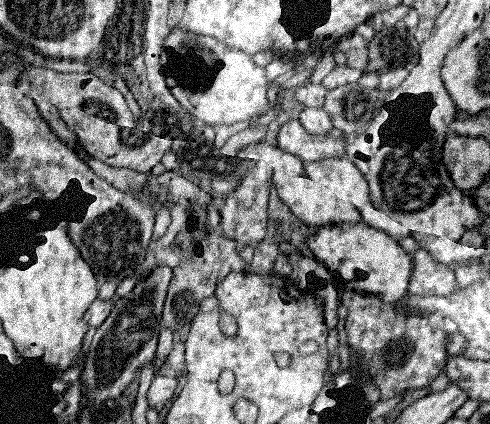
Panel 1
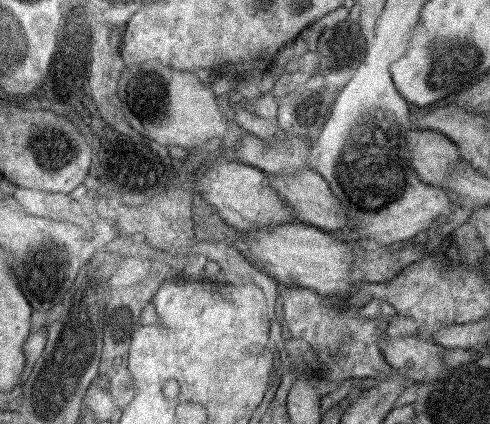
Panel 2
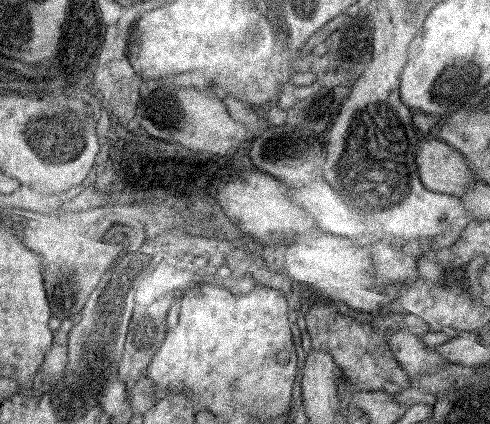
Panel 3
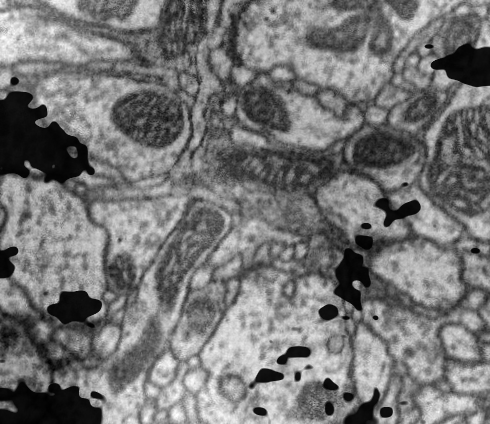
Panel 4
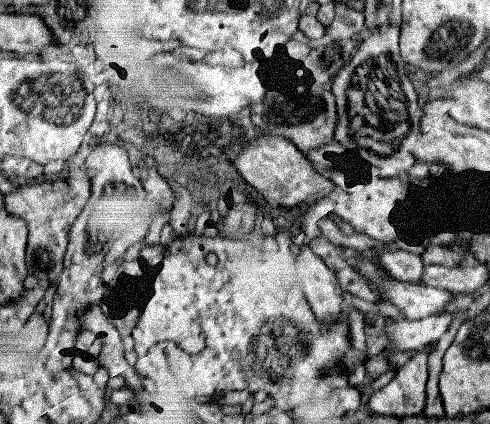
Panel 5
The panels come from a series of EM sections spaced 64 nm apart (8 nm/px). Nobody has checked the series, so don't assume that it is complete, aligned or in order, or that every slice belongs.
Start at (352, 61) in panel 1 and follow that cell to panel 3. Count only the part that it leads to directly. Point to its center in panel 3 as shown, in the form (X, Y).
(327, 63)

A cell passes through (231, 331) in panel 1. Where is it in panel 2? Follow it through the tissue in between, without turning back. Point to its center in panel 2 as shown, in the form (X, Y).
(149, 317)

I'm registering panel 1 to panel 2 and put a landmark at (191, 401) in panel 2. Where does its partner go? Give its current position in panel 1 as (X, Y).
(244, 391)

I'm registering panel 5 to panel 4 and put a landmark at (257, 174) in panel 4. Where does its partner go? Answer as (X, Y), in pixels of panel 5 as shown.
(166, 144)

